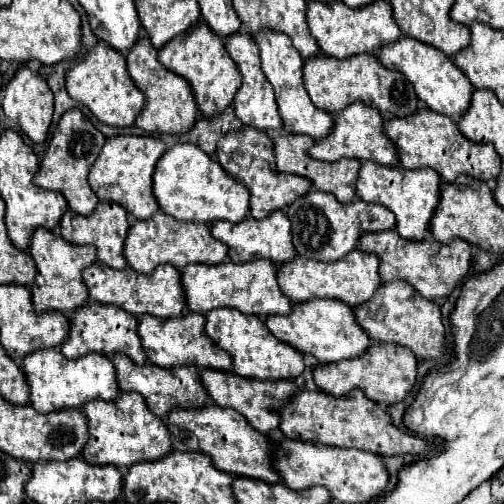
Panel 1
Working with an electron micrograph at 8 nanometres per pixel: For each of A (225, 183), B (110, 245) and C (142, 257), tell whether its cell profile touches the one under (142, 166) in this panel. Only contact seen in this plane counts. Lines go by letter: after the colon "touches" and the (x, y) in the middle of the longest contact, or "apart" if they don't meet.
A: touches (152, 178)
B: touches (118, 204)
C: touches (146, 218)

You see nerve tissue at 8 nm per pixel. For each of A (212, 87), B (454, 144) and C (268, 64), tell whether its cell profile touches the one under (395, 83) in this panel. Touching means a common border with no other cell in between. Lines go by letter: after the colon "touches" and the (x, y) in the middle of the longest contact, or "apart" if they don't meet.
A: apart
B: touches (405, 115)
C: touches (308, 94)

